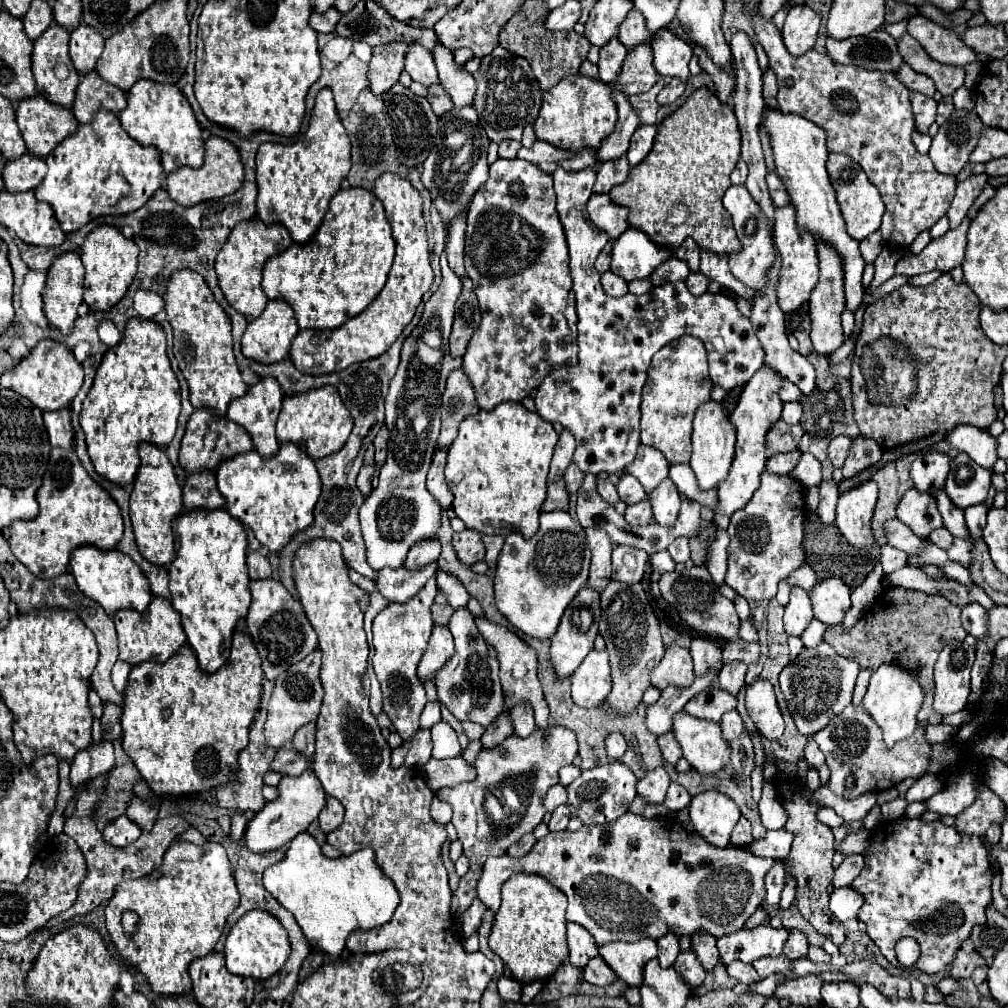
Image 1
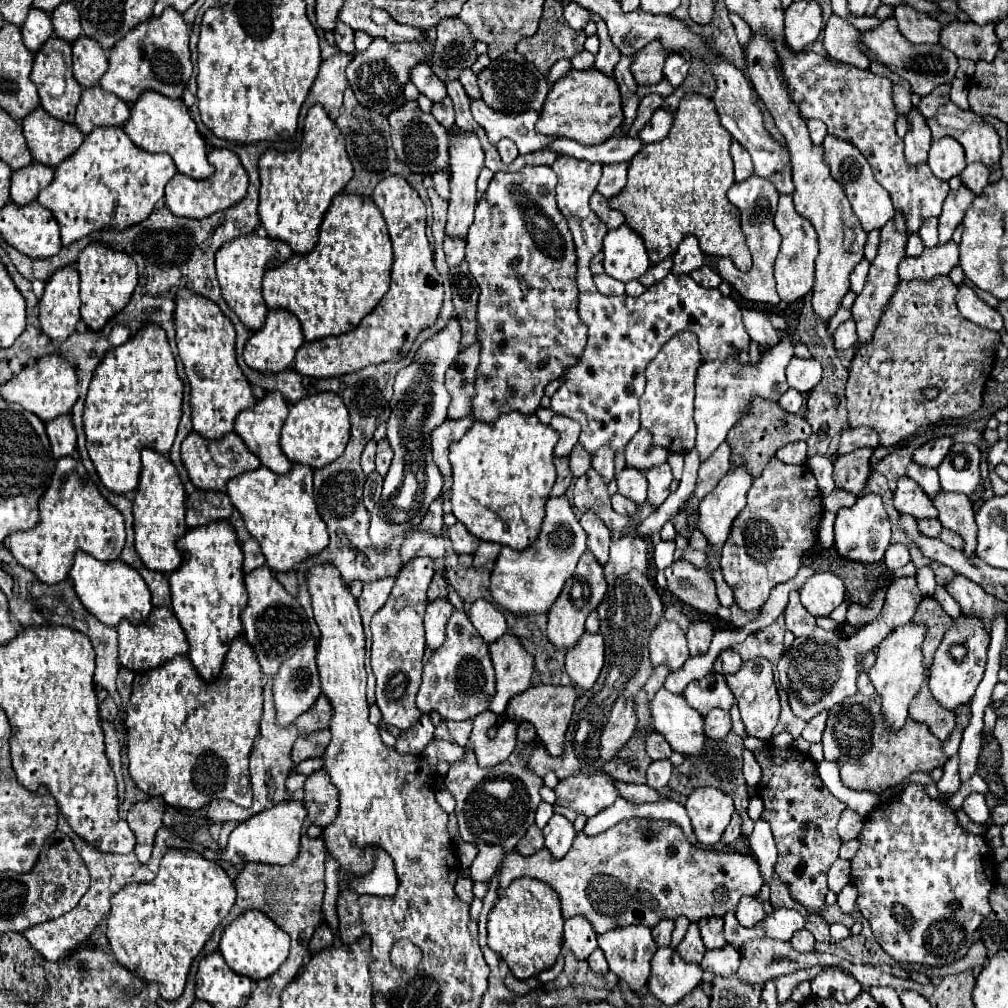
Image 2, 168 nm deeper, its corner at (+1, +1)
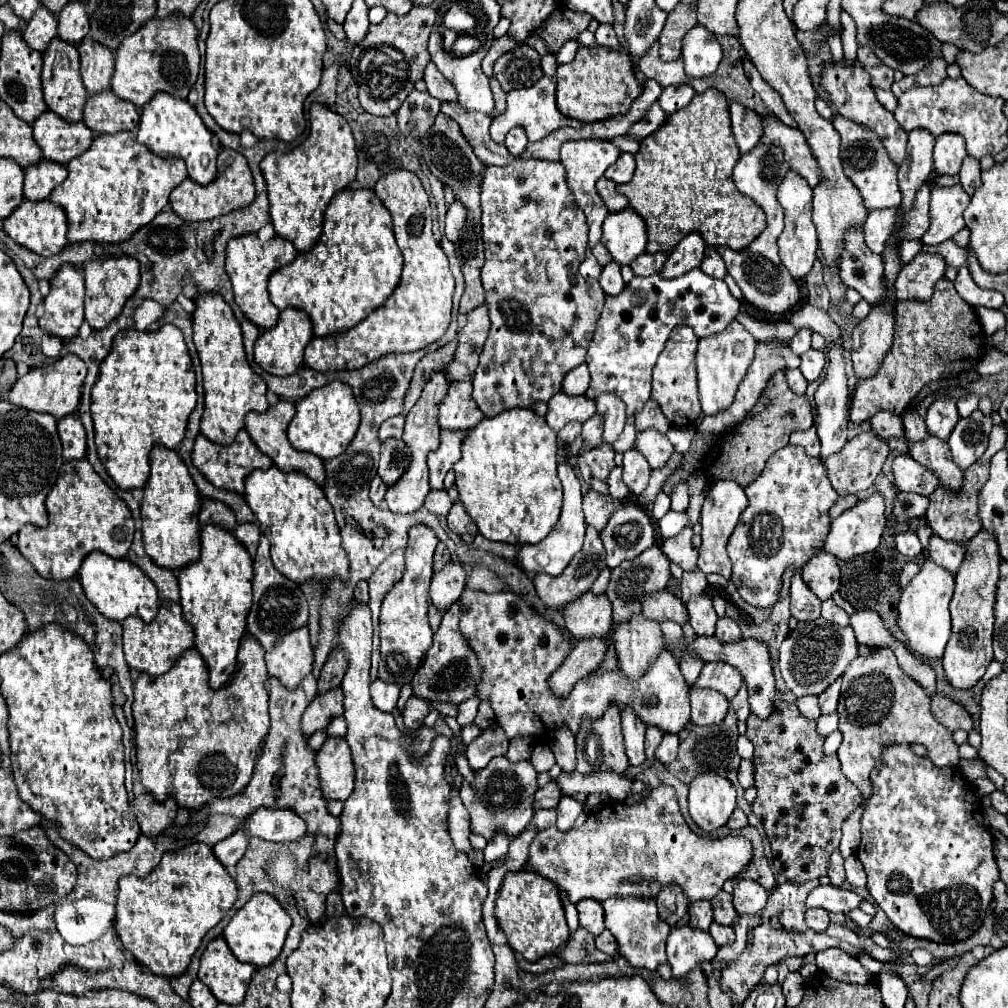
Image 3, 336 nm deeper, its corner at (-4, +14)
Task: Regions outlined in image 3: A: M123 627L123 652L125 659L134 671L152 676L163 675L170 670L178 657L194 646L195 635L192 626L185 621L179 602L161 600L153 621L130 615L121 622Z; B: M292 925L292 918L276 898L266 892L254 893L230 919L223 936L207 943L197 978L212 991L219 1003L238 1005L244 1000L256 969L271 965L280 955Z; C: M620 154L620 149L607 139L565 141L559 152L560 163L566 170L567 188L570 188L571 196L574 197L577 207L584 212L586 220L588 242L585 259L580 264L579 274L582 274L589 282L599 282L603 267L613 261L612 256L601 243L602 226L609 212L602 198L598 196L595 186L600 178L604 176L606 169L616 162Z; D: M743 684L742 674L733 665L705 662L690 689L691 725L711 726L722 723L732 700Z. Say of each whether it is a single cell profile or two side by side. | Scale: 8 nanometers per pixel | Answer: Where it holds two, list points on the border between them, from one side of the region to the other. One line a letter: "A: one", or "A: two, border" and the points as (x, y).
A: one
B: two, border (223, 936), (230, 951), (239, 960), (248, 962), (255, 969)
C: two, border (600, 242), (591, 249), (591, 252), (602, 268)
D: two, border (693, 685), (698, 688), (717, 690), (728, 700)

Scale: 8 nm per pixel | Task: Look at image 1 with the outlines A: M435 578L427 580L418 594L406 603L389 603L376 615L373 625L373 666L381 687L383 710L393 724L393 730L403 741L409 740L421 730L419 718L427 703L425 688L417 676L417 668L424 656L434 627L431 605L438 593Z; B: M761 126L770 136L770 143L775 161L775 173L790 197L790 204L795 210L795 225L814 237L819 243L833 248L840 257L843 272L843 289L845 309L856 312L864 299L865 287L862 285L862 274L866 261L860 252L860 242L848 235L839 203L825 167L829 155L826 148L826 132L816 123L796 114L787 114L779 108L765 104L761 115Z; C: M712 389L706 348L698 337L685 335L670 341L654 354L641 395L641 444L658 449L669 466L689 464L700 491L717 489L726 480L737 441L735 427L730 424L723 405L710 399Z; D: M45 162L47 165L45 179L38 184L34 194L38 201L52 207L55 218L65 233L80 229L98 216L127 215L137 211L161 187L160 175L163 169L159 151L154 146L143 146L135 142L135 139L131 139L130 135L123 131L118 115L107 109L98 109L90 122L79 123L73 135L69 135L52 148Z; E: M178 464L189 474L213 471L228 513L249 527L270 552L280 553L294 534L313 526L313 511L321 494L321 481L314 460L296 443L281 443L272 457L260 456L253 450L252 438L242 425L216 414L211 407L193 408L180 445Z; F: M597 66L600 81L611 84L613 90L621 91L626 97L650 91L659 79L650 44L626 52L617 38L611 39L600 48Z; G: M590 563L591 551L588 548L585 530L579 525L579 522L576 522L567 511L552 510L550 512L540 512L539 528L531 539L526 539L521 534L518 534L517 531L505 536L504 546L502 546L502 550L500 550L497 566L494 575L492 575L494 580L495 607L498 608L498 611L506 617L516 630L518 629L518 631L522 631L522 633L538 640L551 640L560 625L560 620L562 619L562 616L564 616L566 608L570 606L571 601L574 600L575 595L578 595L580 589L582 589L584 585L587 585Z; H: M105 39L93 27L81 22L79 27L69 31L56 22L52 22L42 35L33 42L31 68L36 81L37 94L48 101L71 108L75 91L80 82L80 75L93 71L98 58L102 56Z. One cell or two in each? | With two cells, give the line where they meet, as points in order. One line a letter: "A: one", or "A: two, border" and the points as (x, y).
A: one
B: one
C: two, border (710, 401), (704, 402), (695, 411), (692, 419), (689, 463)
D: one
E: two, border (252, 450), (234, 454), (224, 459), (212, 470)
F: two, border (627, 52), (620, 68), (612, 84)
G: one
H: two, border (70, 31), (68, 35), (68, 53), (73, 67), (80, 74)

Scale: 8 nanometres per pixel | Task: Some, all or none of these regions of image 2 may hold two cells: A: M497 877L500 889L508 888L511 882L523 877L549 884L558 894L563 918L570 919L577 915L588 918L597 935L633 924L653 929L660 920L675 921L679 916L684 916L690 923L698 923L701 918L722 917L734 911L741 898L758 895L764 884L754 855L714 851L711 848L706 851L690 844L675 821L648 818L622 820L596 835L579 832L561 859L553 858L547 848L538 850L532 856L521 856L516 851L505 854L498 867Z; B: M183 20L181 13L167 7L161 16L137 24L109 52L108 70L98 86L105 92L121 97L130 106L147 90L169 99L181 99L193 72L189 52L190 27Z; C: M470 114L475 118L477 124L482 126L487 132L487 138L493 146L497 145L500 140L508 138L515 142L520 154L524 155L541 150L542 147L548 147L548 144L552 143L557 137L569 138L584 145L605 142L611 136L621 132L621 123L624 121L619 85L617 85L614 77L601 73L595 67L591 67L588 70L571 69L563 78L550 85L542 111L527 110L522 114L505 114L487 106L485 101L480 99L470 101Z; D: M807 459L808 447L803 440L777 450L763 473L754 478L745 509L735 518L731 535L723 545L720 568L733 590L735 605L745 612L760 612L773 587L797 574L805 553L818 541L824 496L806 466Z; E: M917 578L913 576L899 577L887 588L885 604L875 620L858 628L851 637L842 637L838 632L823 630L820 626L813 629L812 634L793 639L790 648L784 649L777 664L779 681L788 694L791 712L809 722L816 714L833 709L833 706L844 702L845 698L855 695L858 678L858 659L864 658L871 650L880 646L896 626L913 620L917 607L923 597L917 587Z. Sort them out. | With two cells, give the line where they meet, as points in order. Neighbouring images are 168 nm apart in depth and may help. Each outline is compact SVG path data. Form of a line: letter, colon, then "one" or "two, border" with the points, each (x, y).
A: one
B: one
C: two, border (541, 111), (535, 127), (540, 132), (558, 136)
D: two, border (775, 457), (784, 463), (805, 465)
E: one

